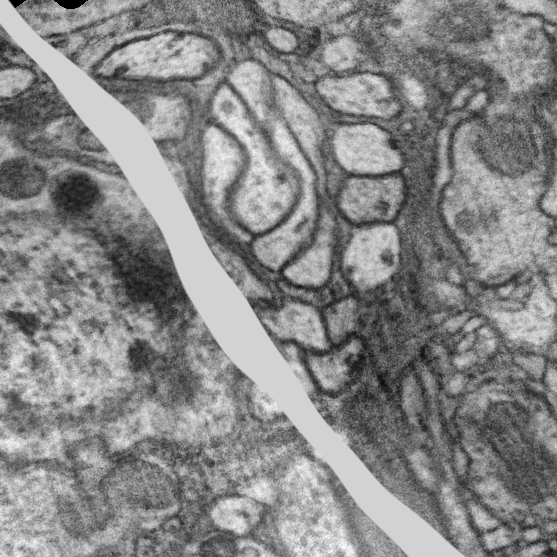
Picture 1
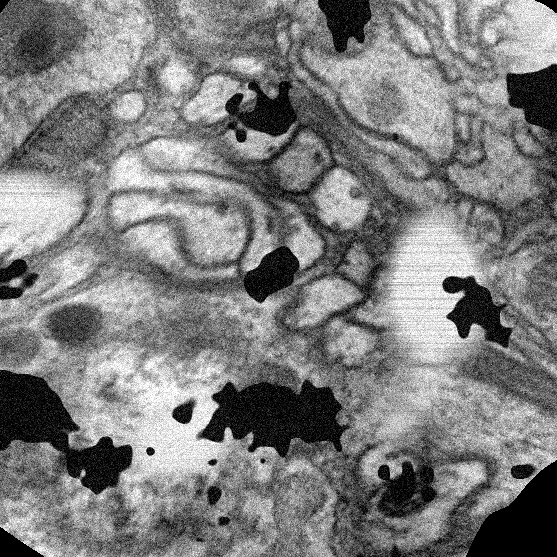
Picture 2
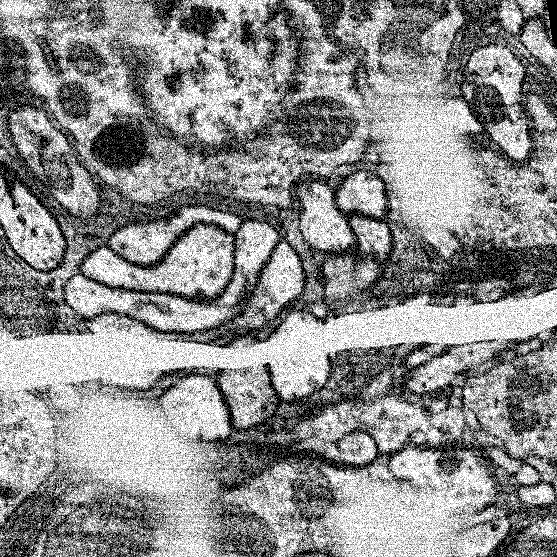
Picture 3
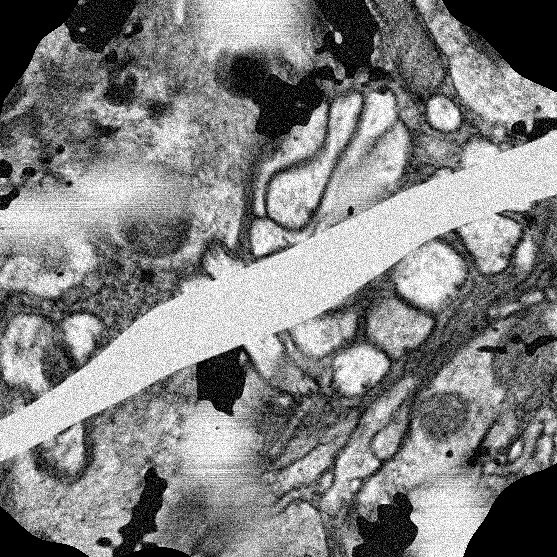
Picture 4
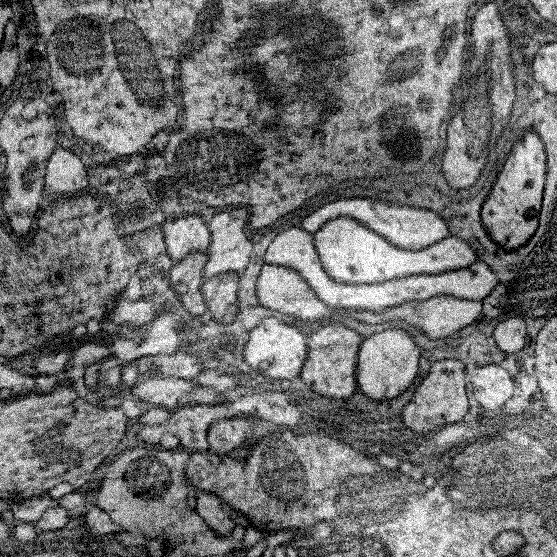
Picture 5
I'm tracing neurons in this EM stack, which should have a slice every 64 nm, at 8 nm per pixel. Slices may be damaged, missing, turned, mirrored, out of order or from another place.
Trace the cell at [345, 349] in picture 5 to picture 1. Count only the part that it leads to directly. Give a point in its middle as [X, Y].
[369, 198]

